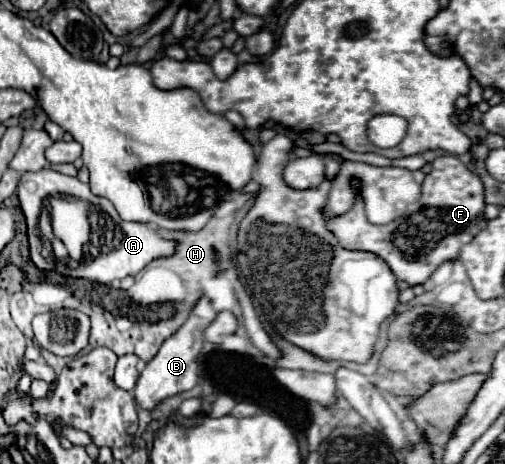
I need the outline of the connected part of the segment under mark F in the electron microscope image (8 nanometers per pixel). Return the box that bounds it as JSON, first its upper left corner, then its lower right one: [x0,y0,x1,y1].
[327,156,487,286]

